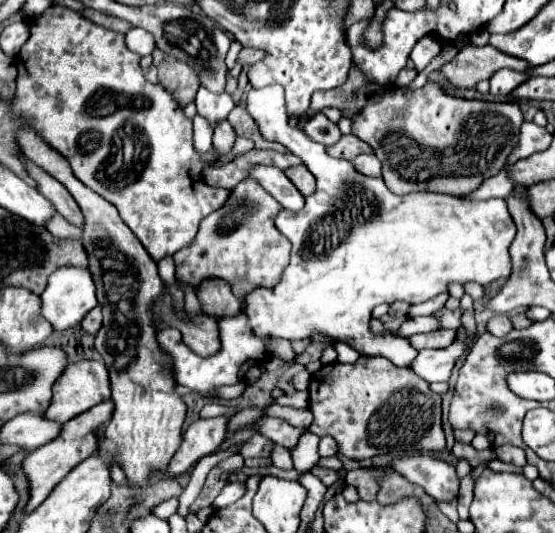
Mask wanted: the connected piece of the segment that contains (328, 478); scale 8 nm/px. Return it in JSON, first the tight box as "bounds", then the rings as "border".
{"bounds":[313,467,339,487],"border":[[[315,467],[315,469],[313,469],[313,475],[317,475],[327,487],[331,487],[331,485],[339,479],[337,471],[333,471],[333,469],[319,469],[319,467]]]}

